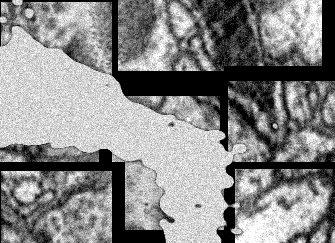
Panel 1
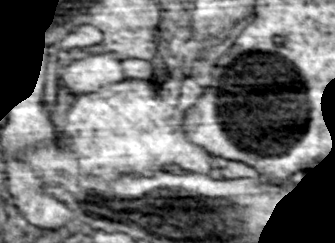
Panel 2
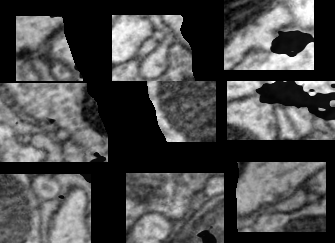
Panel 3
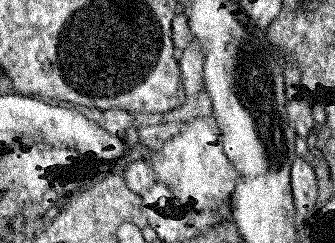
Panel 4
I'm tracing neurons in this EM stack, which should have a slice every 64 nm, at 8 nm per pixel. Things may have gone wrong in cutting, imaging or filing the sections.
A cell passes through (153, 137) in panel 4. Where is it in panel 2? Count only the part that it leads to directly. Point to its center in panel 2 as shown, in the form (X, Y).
(170, 90)

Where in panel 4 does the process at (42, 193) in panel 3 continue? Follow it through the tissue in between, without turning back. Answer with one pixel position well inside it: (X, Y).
(117, 121)

